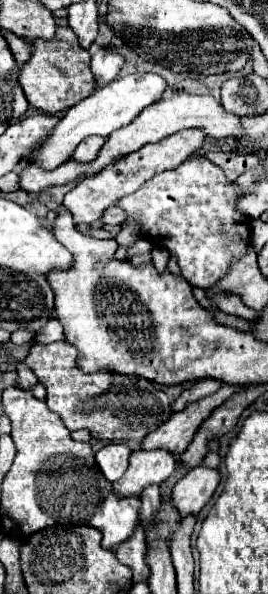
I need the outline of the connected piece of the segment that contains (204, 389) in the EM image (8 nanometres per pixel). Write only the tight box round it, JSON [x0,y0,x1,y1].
[172,379,222,413]

